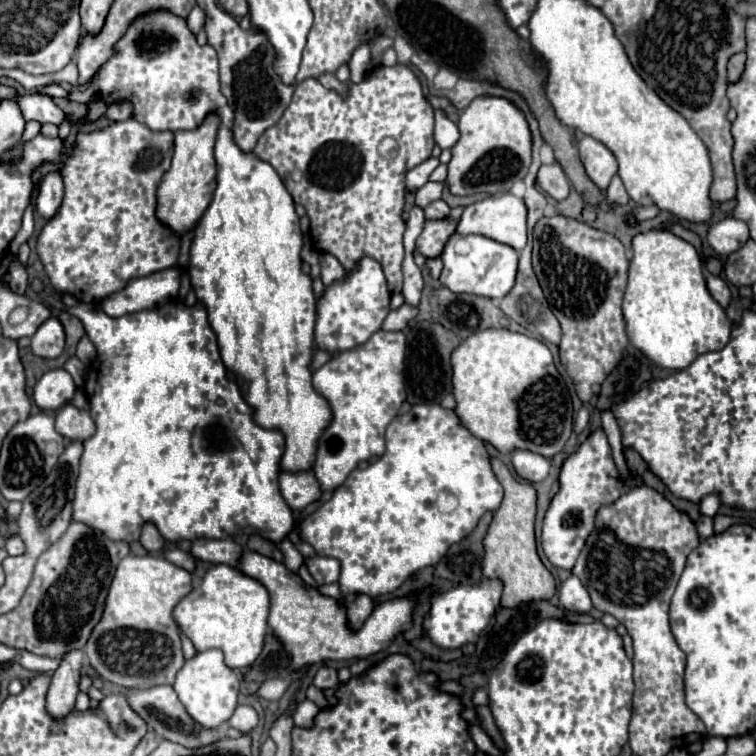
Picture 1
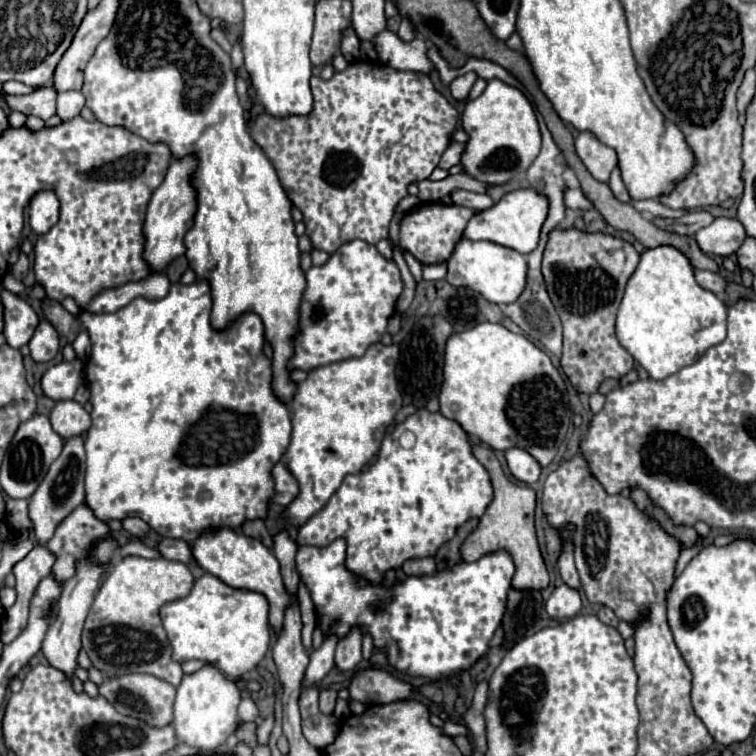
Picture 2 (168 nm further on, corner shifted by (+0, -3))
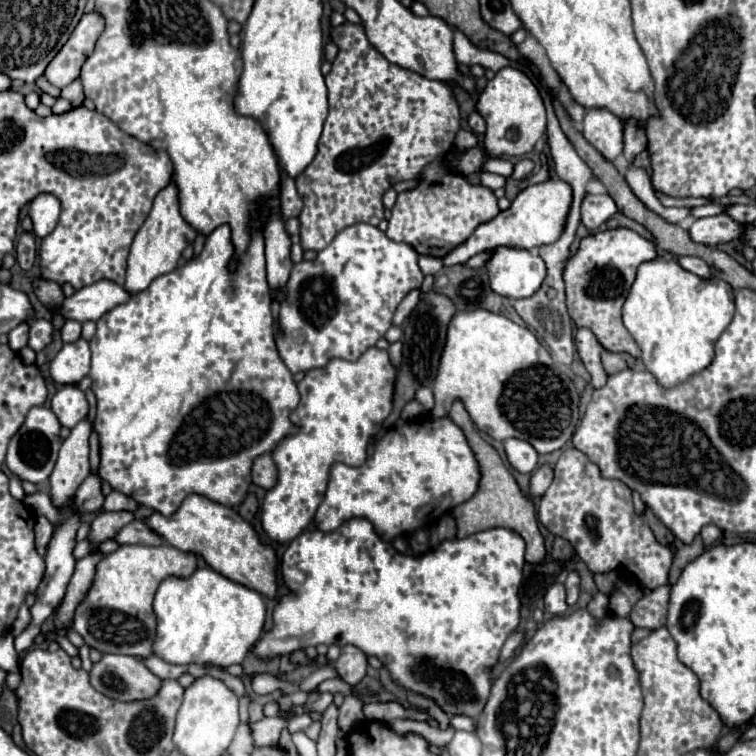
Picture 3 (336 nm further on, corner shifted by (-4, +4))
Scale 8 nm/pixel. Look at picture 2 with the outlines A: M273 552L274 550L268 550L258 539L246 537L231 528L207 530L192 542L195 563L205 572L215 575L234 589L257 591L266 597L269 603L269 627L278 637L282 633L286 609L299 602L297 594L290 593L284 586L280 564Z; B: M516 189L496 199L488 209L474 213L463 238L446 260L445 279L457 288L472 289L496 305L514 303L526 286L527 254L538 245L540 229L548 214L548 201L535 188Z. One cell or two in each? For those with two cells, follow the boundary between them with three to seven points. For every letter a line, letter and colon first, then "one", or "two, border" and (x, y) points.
A: one
B: two, border (463, 238), (490, 240), (513, 248), (526, 256)

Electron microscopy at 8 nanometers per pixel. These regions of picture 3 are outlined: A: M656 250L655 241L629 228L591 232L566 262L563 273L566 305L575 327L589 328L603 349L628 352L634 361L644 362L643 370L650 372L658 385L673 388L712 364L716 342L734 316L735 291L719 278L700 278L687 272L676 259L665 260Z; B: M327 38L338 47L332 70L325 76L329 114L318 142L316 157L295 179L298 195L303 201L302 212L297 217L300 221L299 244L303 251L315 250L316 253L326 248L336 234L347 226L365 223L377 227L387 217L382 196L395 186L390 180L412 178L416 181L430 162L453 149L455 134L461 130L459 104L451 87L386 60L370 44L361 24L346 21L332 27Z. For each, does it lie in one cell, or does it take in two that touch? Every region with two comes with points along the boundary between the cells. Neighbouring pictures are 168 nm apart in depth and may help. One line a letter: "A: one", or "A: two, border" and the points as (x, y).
A: two, border (659, 256), (644, 261), (637, 268), (621, 310), (623, 326), (637, 345), (639, 359)
B: one

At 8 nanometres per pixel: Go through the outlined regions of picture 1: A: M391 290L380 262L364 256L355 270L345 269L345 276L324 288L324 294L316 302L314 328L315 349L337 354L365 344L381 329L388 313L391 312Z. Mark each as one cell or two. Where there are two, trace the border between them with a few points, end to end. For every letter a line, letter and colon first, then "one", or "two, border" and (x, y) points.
A: one

